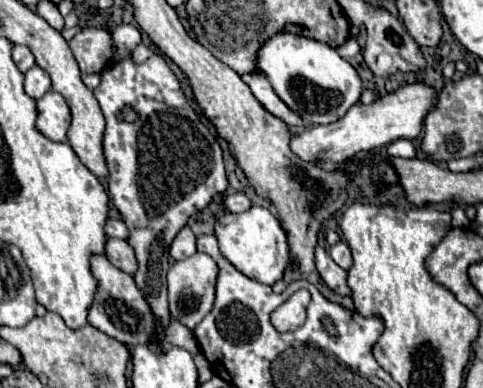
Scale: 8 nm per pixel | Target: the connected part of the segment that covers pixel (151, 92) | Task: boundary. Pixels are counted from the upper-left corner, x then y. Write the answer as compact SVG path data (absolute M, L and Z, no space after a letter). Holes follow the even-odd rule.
M155 54L143 64L135 64L133 58L127 56L105 66L99 76L101 84L95 90L95 98L107 120L103 136L109 166L107 192L127 228L131 228L129 244L139 262L139 270L133 276L135 284L153 306L159 328L163 328L165 322L169 322L169 246L191 214L209 206L213 196L225 194L223 150L215 130L201 122L201 114L185 98L181 82L163 56ZM127 106L137 112L137 122L119 120L119 112Z

